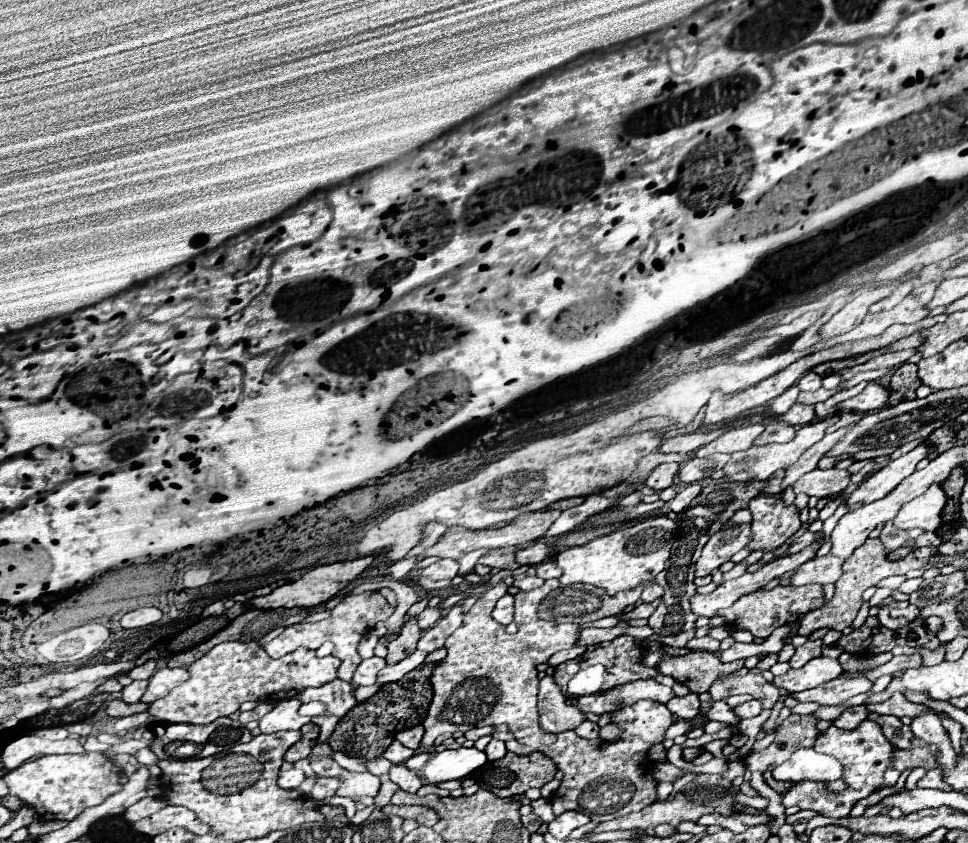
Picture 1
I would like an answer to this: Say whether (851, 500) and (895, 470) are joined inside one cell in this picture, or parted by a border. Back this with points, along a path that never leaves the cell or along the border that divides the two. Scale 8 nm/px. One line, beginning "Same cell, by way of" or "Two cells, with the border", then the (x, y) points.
Same cell, by way of (873, 494)

